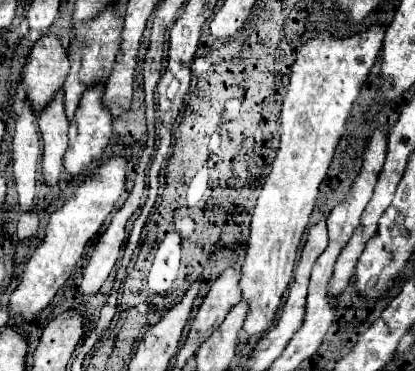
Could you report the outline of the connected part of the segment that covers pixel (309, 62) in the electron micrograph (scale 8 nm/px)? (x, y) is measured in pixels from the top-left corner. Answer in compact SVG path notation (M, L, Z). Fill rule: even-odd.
M371 24L363 32L347 38L317 34L297 50L289 76L289 92L281 112L281 146L253 210L249 248L241 270L243 276L239 284L243 298L251 306L243 326L249 336L265 334L279 312L283 292L293 276L303 230L319 196L319 184L323 182L335 148L345 132L351 104L381 50L383 36L385 26Z

